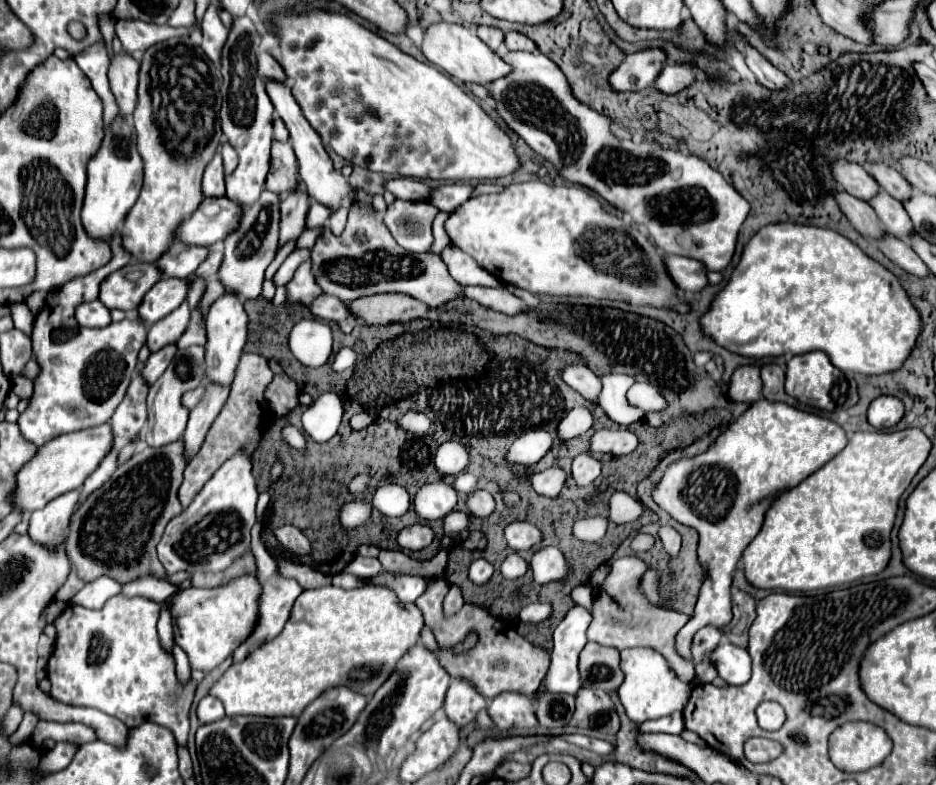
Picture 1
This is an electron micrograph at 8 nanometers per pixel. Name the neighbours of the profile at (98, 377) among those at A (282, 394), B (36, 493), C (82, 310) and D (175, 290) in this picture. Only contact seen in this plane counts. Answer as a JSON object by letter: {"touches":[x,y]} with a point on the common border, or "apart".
{"A":"apart","B":{"touches":[74,431]},"C":{"touches":[88,327]},"D":{"touches":[141,320]}}

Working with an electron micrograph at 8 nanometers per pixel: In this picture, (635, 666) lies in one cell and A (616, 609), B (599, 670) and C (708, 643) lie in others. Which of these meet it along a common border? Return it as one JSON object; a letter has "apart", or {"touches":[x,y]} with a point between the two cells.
{"A":{"touches":[661,656]},"B":{"touches":[621,671]},"C":"apart"}

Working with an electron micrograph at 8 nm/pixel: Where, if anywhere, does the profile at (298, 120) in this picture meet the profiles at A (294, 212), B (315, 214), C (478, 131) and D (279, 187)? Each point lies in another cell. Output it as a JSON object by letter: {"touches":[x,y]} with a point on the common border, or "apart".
{"A":{"touches":[306,192]},"B":{"touches":[322,205]},"C":{"touches":[304,114]},"D":{"touches":[296,161]}}

